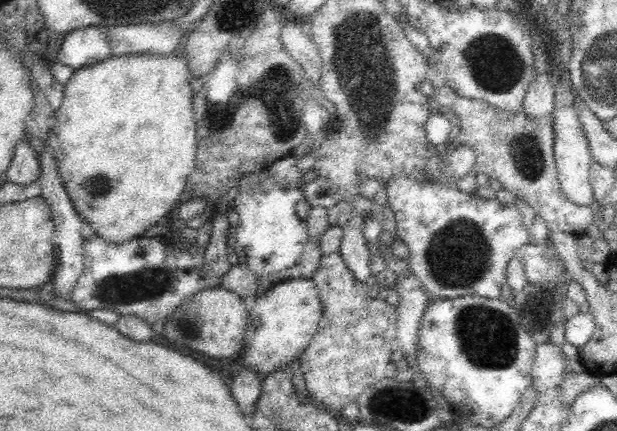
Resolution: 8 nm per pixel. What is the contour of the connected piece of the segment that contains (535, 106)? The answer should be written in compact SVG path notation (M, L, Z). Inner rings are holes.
M539 70L533 83L527 89L522 112L531 119L537 119L547 113L552 114L556 108L554 97L554 86L548 80L548 75Z

